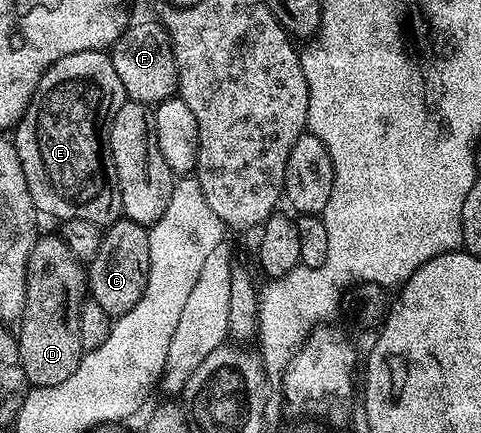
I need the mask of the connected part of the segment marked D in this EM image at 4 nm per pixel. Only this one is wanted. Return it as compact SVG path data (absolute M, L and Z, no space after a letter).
M41 235L28 259L26 302L16 336L24 378L31 387L58 386L58 382L66 382L66 378L78 370L86 351L78 338L78 314L85 299L85 265L70 254L59 235Z

